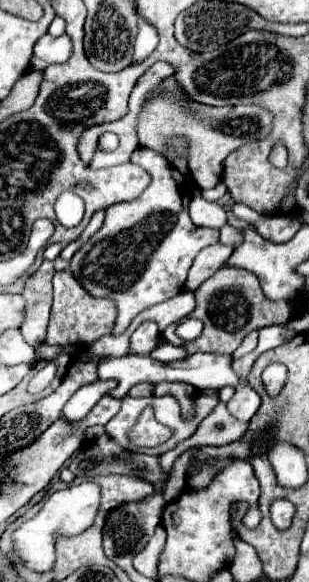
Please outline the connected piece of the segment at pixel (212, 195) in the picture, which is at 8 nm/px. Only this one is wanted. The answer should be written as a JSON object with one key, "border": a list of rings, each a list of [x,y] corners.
{"border":[[[218,183],[218,185],[212,187],[212,189],[200,189],[200,187],[196,187],[196,191],[198,191],[204,199],[208,199],[208,201],[218,201],[220,197],[224,197],[224,193],[226,193],[228,189],[226,189],[224,183]]]}

